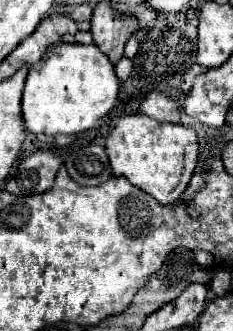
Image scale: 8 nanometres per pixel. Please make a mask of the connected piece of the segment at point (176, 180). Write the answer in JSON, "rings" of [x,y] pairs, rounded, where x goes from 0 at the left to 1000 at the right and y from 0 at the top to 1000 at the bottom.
{"rings":[[[618,341],[532,347],[455,420],[455,462],[489,535],[541,535],[575,565],[627,577],[695,619],[738,619],[790,589],[833,529],[850,492],[850,414],[815,384],[678,372]]]}

